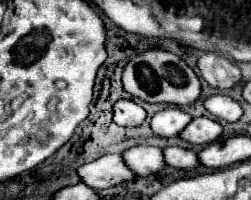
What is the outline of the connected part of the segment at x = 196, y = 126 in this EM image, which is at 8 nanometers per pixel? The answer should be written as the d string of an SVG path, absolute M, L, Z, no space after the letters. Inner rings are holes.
M199 117L199 119L193 119L179 133L179 137L187 143L193 143L193 145L209 145L215 139L219 139L221 133L223 133L223 127L217 121L213 121L209 117Z

